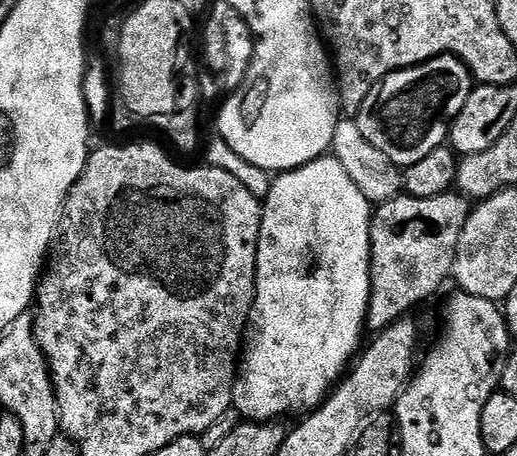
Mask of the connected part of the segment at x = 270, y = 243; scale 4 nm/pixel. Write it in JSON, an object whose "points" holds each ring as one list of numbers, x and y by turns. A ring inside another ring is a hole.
{"points":[[320,157,303,167,293,171,284,171,279,179,267,191,267,199,263,203,263,220,259,234,259,248,257,249,257,265,255,266,255,306,245,332,245,342,241,348,241,366,235,376,235,388,231,394,234,410,247,421,279,421,290,411,310,412,318,408,327,398,329,392,344,378,349,364,356,358,360,350,359,338,365,335,367,326,367,306,371,296,371,216,373,205,353,185,353,177,341,165,341,161,334,157]]}

